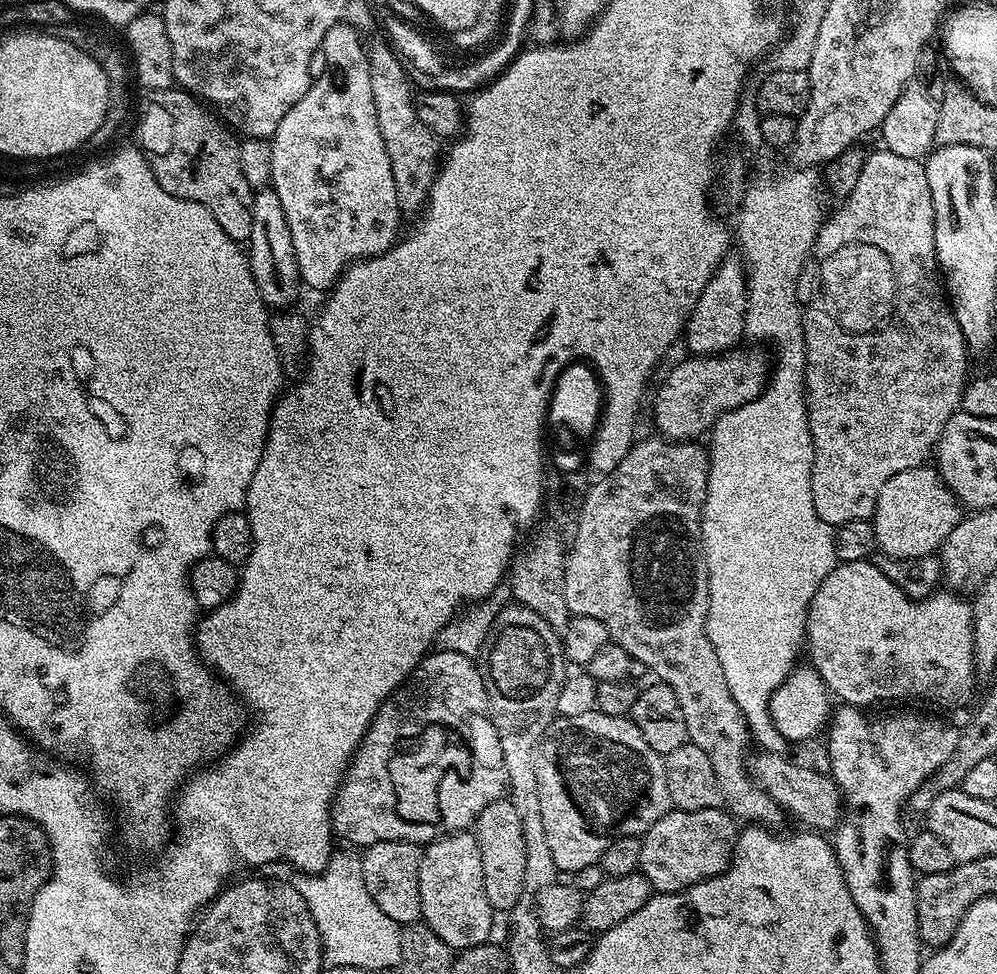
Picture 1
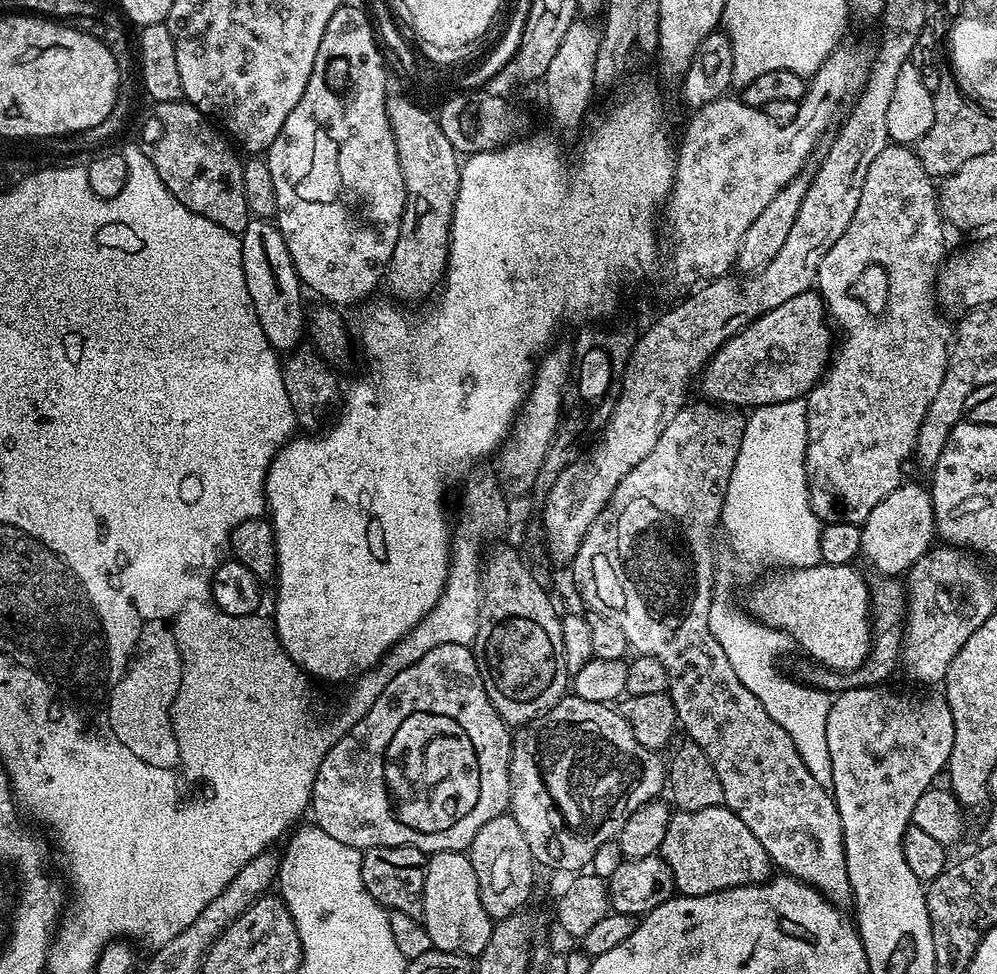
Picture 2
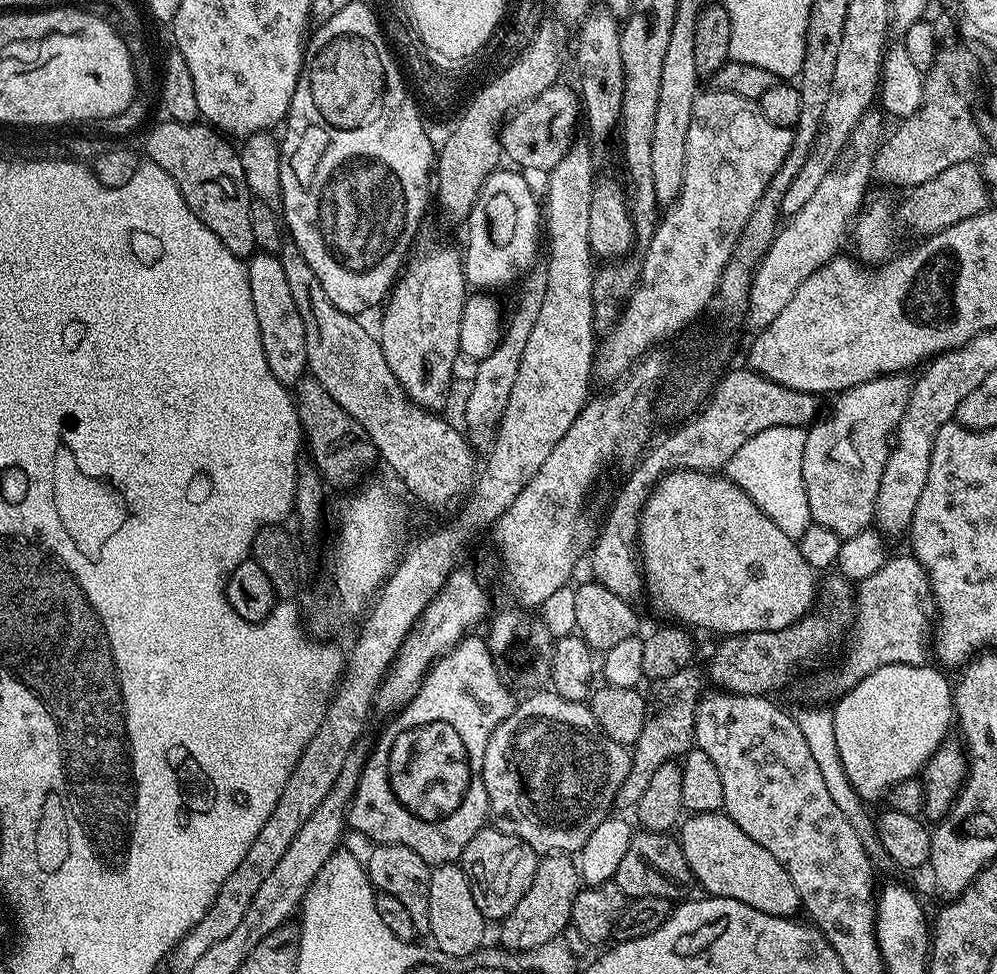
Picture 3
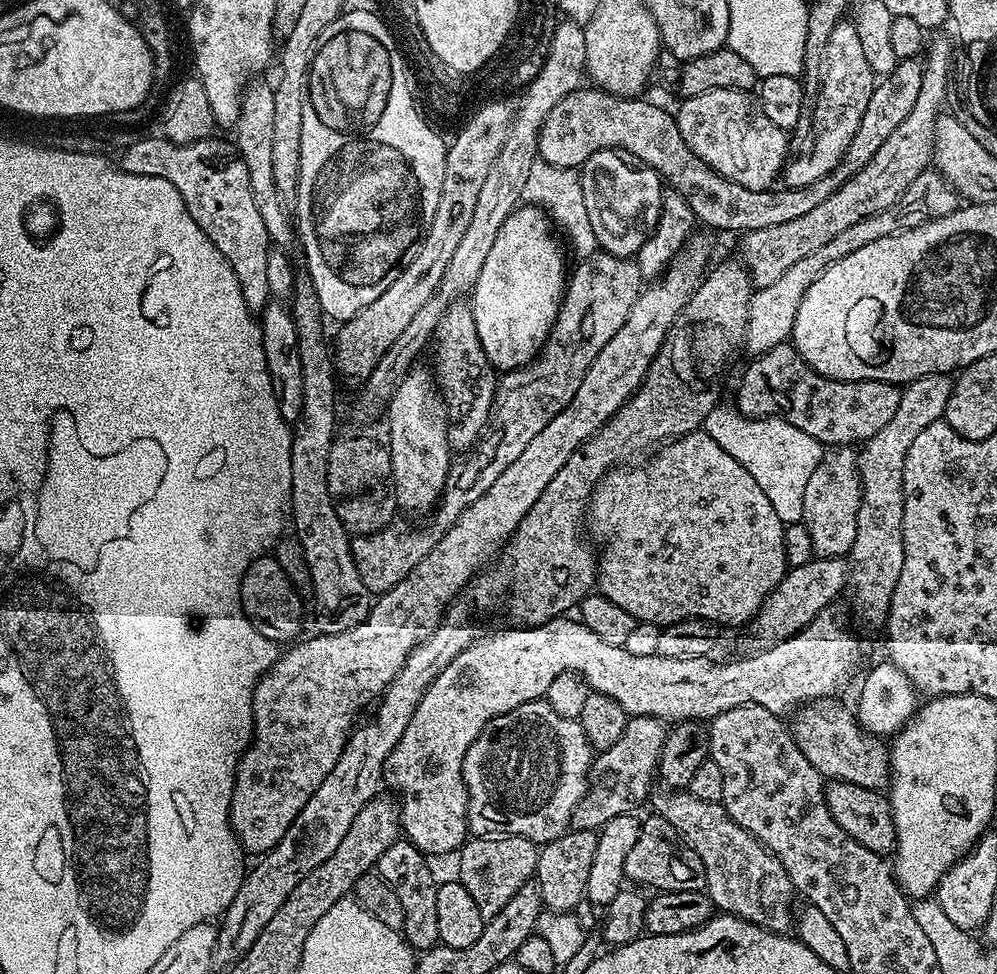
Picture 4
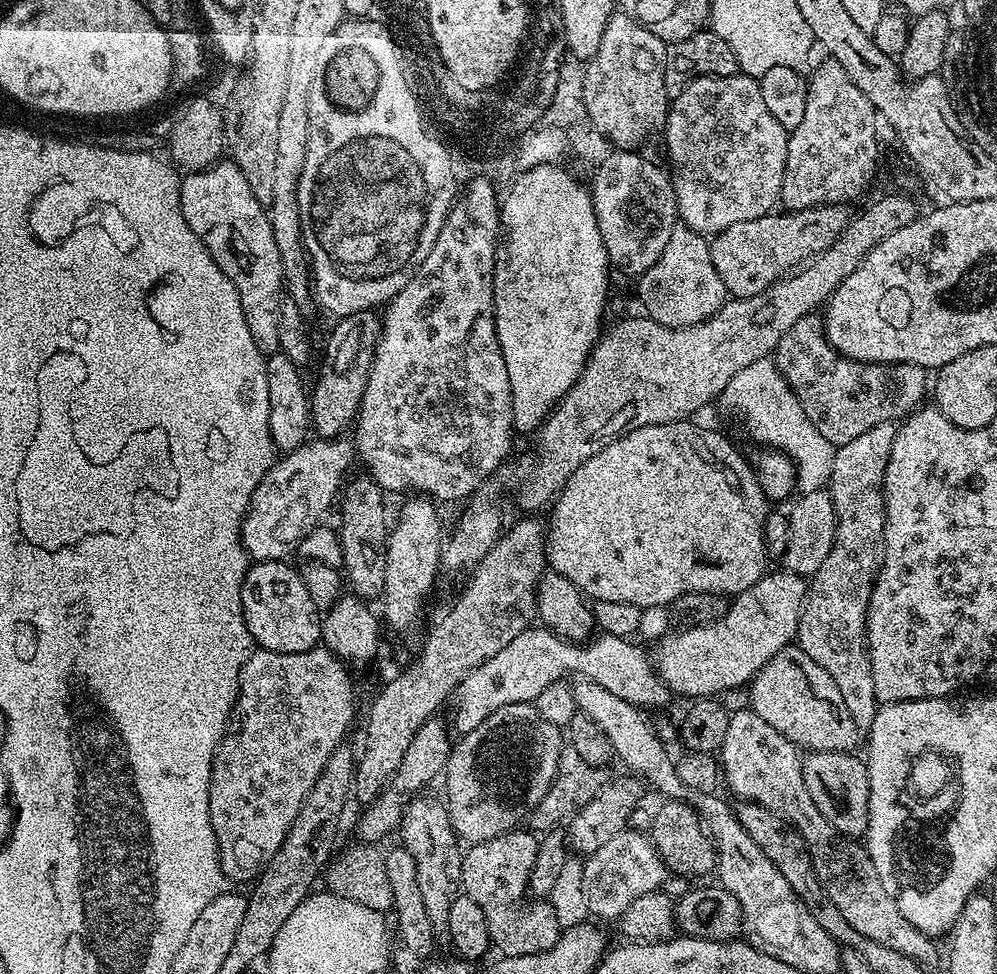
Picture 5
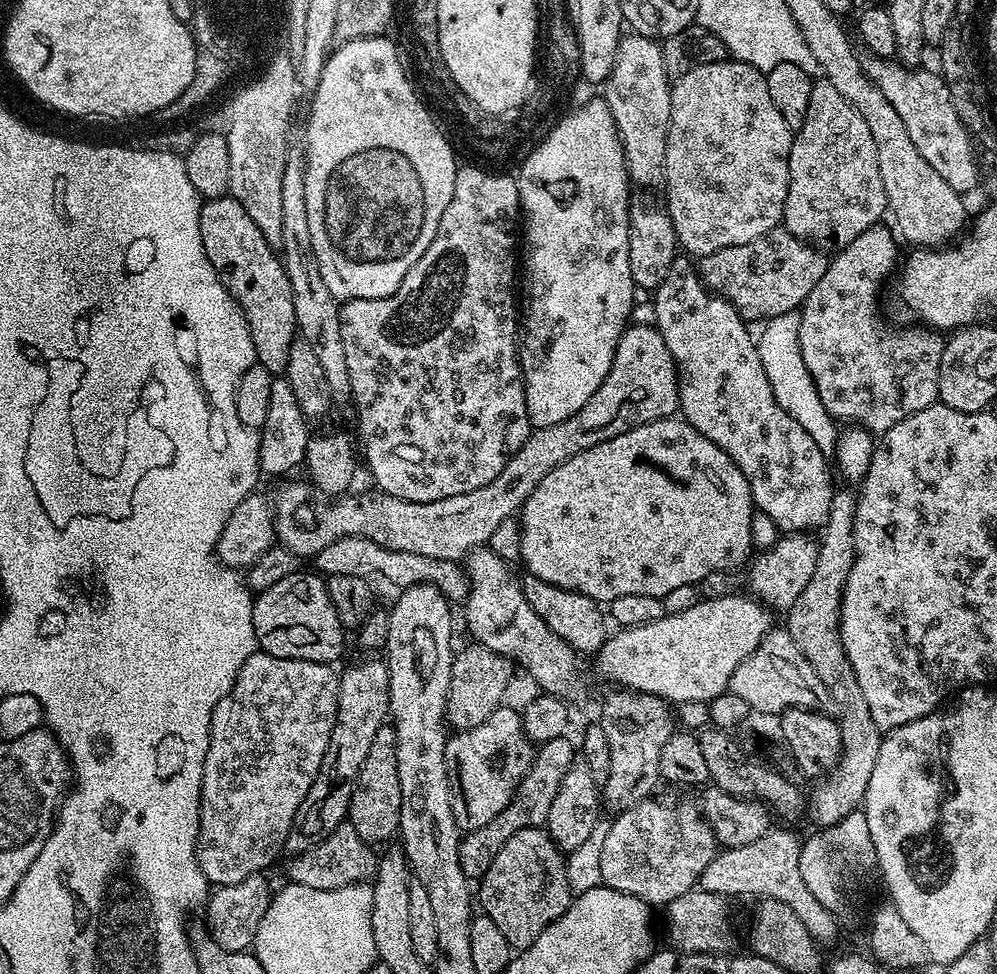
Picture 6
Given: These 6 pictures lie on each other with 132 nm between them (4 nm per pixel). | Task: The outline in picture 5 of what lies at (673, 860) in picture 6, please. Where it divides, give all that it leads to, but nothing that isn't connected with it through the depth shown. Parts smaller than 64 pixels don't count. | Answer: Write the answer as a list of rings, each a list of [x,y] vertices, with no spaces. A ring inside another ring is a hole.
[[[625,830],[618,838],[610,838],[606,846],[587,853],[583,861],[585,894],[593,917],[619,921],[620,916],[642,894],[661,891],[663,882],[670,875],[663,858],[656,853],[656,846],[643,831]]]

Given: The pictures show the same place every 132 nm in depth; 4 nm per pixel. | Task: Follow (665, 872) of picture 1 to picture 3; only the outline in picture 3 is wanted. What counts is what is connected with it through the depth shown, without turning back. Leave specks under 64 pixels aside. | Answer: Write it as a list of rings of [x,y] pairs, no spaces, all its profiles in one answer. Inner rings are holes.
[[[727,812],[689,815],[679,825],[678,839],[693,881],[701,884],[708,896],[737,900],[746,906],[754,906],[754,910],[762,910],[762,914],[792,918],[797,915],[796,911],[801,911],[800,895],[798,890],[794,890],[794,882],[790,882],[790,874],[782,862],[778,862],[770,850],[758,846],[758,842],[754,842],[738,822],[730,819]]]

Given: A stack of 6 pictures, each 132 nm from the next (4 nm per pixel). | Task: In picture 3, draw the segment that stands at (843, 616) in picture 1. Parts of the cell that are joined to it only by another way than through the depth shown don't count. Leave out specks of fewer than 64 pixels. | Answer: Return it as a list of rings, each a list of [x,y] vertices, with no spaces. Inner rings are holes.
[[[682,468],[678,472],[667,472],[656,483],[655,488],[651,489],[648,499],[644,501],[644,508],[640,511],[638,552],[642,557],[646,596],[652,599],[653,606],[658,611],[673,616],[676,619],[673,621],[681,625],[691,626],[693,629],[709,628],[712,632],[720,632],[721,637],[737,636],[743,632],[757,632],[758,630],[782,630],[808,615],[818,596],[818,591],[816,592],[817,573],[808,565],[806,558],[802,558],[799,543],[793,537],[787,536],[734,481],[728,479],[724,474],[695,472],[689,468]]]

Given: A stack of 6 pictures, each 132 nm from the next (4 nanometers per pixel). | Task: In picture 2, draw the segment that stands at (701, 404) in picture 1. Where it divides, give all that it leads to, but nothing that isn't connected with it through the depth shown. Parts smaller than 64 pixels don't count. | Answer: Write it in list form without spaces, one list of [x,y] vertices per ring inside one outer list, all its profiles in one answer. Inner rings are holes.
[[[809,290],[798,294],[798,298],[790,298],[790,302],[782,302],[782,306],[774,306],[770,311],[763,312],[753,324],[746,325],[741,332],[731,336],[708,359],[698,377],[698,388],[700,384],[704,391],[703,399],[733,410],[751,410],[760,408],[763,404],[790,402],[807,397],[829,367],[834,352],[831,331],[833,329],[826,315],[826,305],[820,299],[819,291]]]

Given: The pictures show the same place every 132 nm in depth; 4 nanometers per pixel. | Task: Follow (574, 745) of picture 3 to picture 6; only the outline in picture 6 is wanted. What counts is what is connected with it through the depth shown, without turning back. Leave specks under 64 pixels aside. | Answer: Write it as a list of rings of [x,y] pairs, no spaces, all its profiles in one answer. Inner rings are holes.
[[[507,706],[496,708],[486,722],[452,735],[444,745],[448,781],[452,787],[452,809],[457,826],[470,833],[498,818],[514,799],[532,766],[534,741],[526,734],[523,715]]]

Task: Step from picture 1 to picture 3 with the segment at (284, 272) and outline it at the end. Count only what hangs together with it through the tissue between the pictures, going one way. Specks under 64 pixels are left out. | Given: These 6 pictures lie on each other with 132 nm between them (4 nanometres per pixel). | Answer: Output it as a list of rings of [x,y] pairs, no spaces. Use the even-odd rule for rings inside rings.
[[[257,251],[247,261],[246,267],[254,302],[254,318],[258,318],[258,330],[262,334],[266,366],[270,366],[270,374],[274,374],[278,382],[285,386],[295,386],[305,379],[308,372],[306,330],[302,327],[302,314],[298,314],[298,306],[294,306],[294,298],[290,295],[282,262],[279,255]]]

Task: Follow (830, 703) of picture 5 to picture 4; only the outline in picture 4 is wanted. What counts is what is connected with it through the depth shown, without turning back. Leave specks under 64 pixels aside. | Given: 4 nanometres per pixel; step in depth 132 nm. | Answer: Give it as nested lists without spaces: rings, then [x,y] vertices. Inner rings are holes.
[[[836,698],[813,700],[811,704],[797,708],[790,720],[790,731],[796,745],[802,754],[806,754],[810,766],[828,780],[845,780],[867,788],[887,789],[892,778],[889,745],[864,731],[855,711],[840,702]]]

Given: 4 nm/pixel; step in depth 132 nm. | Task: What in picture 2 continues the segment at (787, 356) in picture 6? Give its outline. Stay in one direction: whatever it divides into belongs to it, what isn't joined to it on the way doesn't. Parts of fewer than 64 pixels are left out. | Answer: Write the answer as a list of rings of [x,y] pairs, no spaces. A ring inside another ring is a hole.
[[[803,399],[763,404],[747,413],[738,456],[726,486],[719,523],[722,532],[724,528],[728,548],[732,551],[732,568],[738,575],[752,576],[755,572],[763,573],[765,570],[779,568],[814,568],[821,563],[822,522],[808,501],[808,475],[804,469],[807,449],[808,406]]]

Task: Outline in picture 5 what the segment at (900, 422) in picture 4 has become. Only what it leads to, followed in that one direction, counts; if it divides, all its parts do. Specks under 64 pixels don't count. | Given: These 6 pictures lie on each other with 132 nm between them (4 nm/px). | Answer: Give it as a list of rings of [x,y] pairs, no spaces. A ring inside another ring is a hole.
[[[895,423],[879,424],[874,426],[874,430],[866,430],[866,434],[858,434],[858,438],[853,438],[851,442],[836,448],[834,466],[828,479],[836,511],[834,546],[830,550],[830,558],[822,562],[822,570],[818,570],[816,575],[811,577],[808,599],[805,601],[804,610],[800,615],[800,625],[796,631],[798,647],[806,654],[810,654],[810,658],[814,658],[814,662],[818,662],[818,666],[822,666],[826,674],[830,674],[830,678],[834,678],[838,690],[842,690],[842,698],[846,701],[846,707],[850,709],[850,716],[861,730],[872,727],[881,705],[874,694],[874,674],[868,653],[868,607],[884,551],[886,506],[883,486],[896,430]]]

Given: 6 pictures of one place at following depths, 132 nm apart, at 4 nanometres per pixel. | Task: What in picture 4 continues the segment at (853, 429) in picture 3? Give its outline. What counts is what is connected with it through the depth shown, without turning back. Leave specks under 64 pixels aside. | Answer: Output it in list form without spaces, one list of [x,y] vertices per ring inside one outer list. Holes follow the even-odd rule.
[[[832,446],[818,462],[810,482],[806,482],[806,498],[802,498],[803,523],[810,530],[810,542],[814,542],[816,556],[820,558],[844,558],[854,546],[854,534],[858,534],[858,506],[860,505],[860,462],[858,452],[852,446]]]

